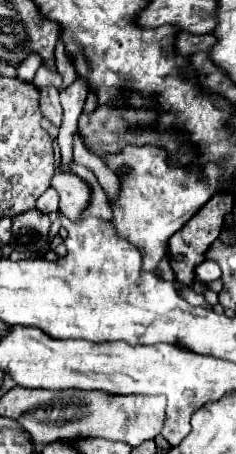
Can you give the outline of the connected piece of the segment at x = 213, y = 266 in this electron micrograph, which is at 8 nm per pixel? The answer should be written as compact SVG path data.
M204 260L200 264L200 268L196 268L196 274L200 276L202 282L212 282L212 280L218 280L220 278L220 266L214 262L214 260Z

